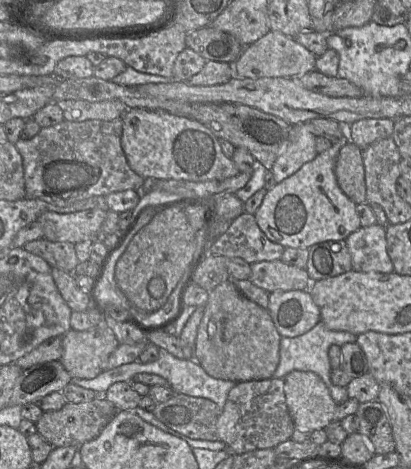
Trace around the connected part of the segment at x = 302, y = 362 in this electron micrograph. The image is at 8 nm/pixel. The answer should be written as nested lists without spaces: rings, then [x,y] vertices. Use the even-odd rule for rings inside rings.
[[[322,321],[318,322],[308,332],[297,337],[282,337],[279,347],[279,364],[273,378],[284,379],[292,371],[310,371],[317,374],[328,387],[334,402],[339,405],[349,399],[347,388],[336,386],[331,381],[331,365],[328,350],[332,345],[342,346],[357,341],[357,336],[346,331],[332,331],[326,328]]]

